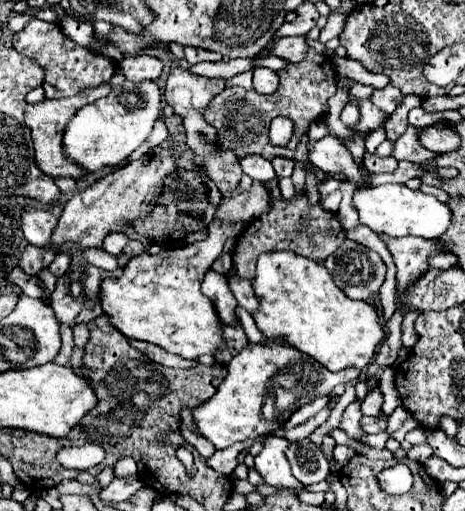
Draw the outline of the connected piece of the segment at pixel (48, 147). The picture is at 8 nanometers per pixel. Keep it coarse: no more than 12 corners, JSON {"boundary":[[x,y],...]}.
{"boundary":[[111,83],[27,105],[35,163],[51,177],[87,175],[63,155],[63,131],[79,107]]}

